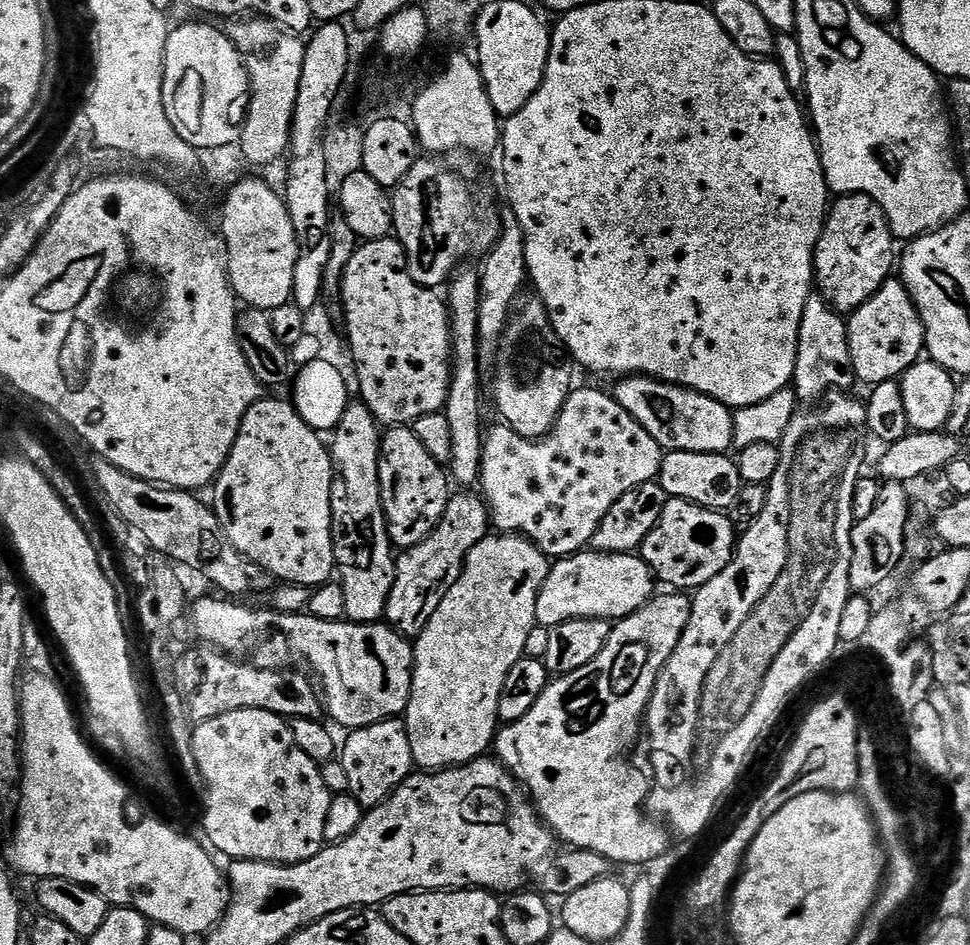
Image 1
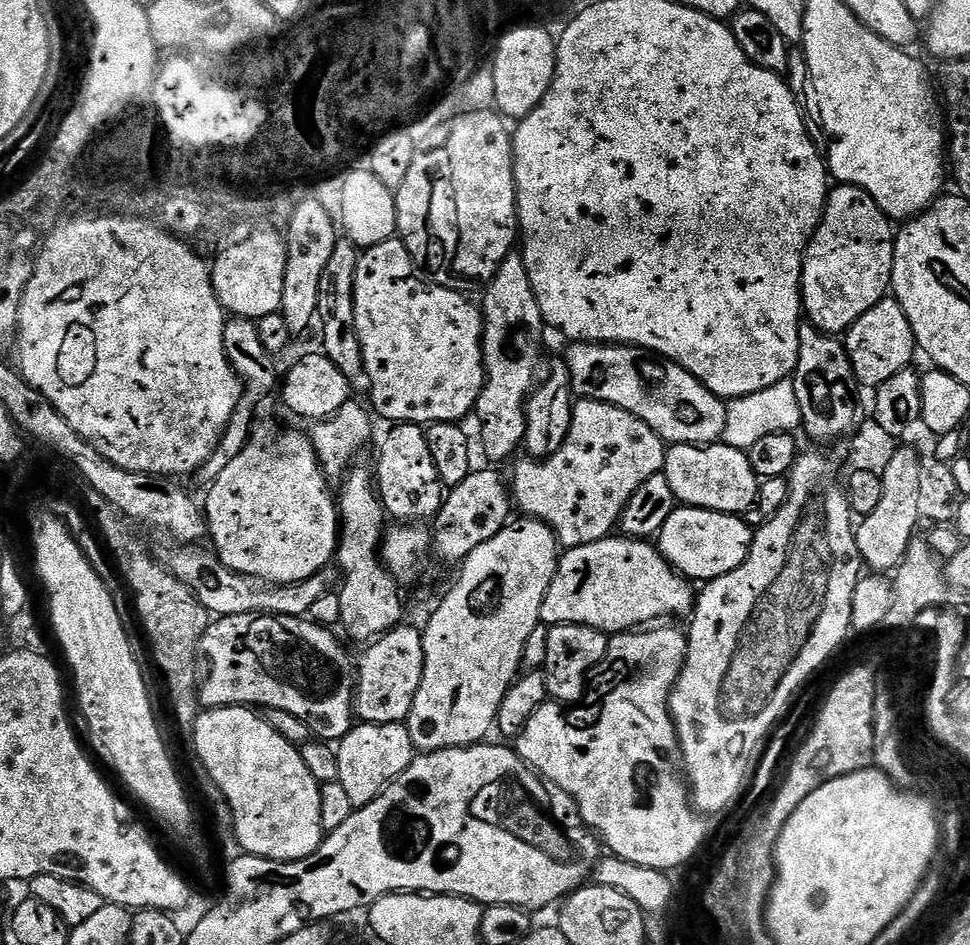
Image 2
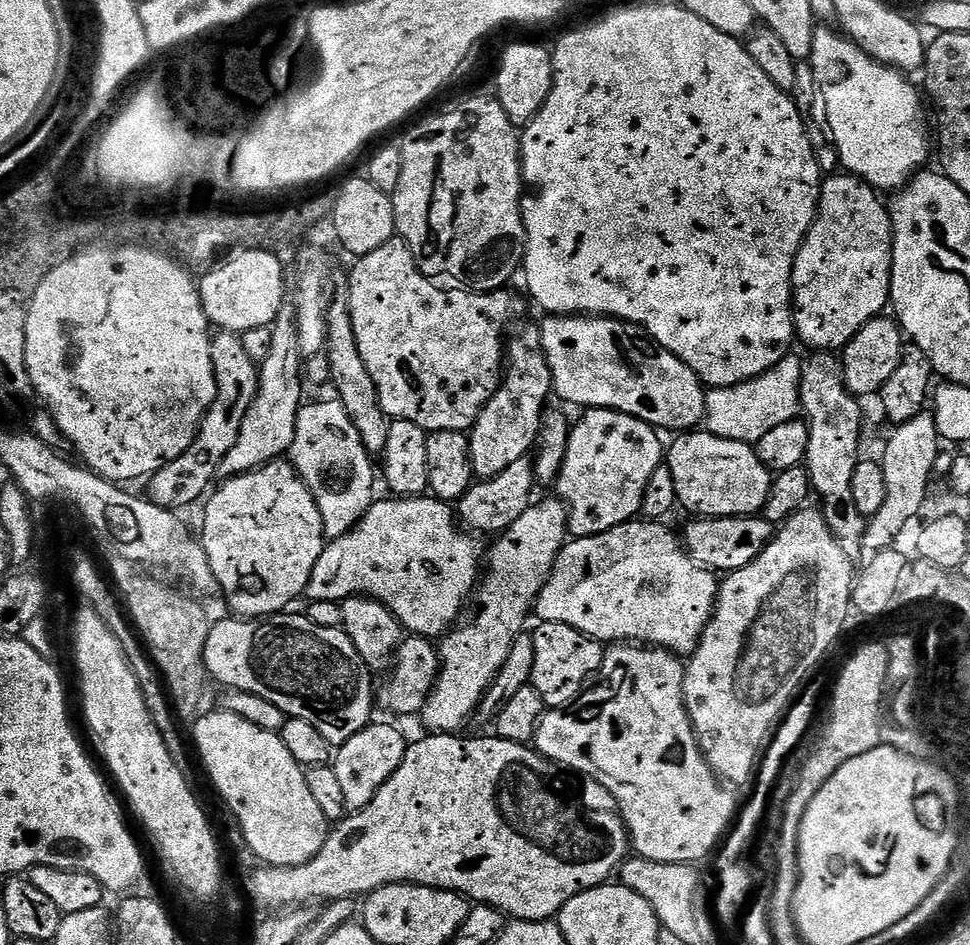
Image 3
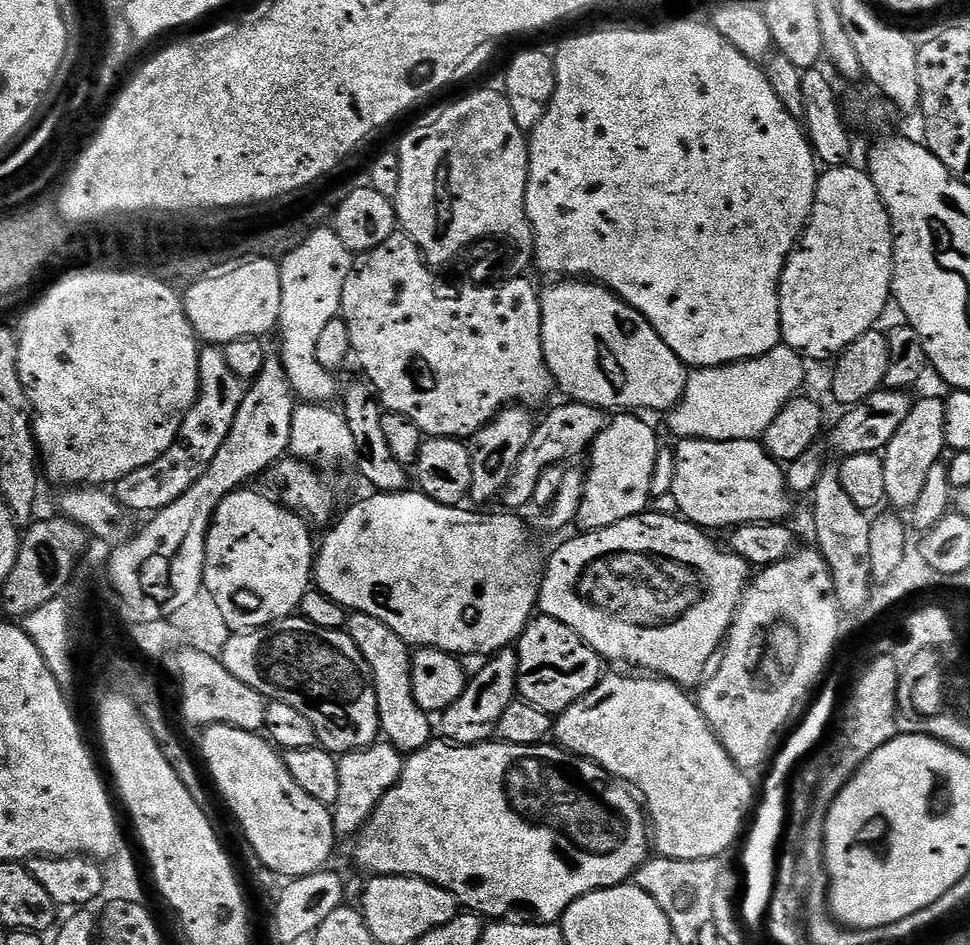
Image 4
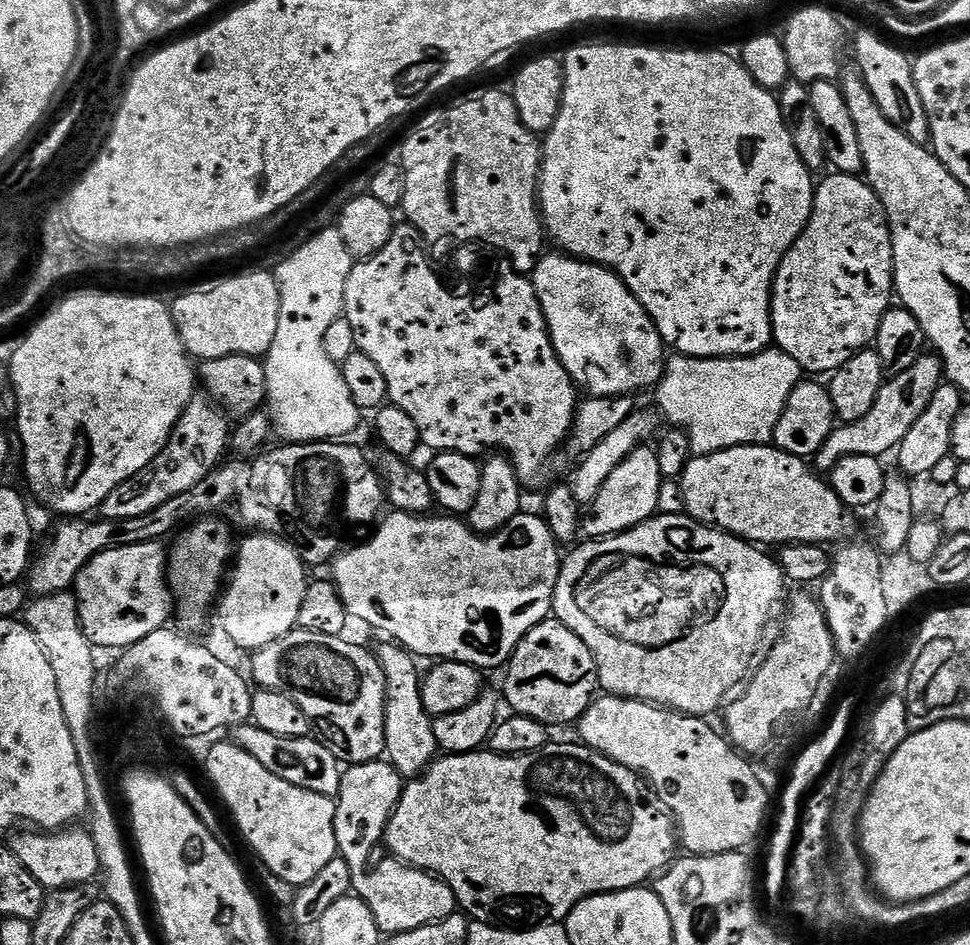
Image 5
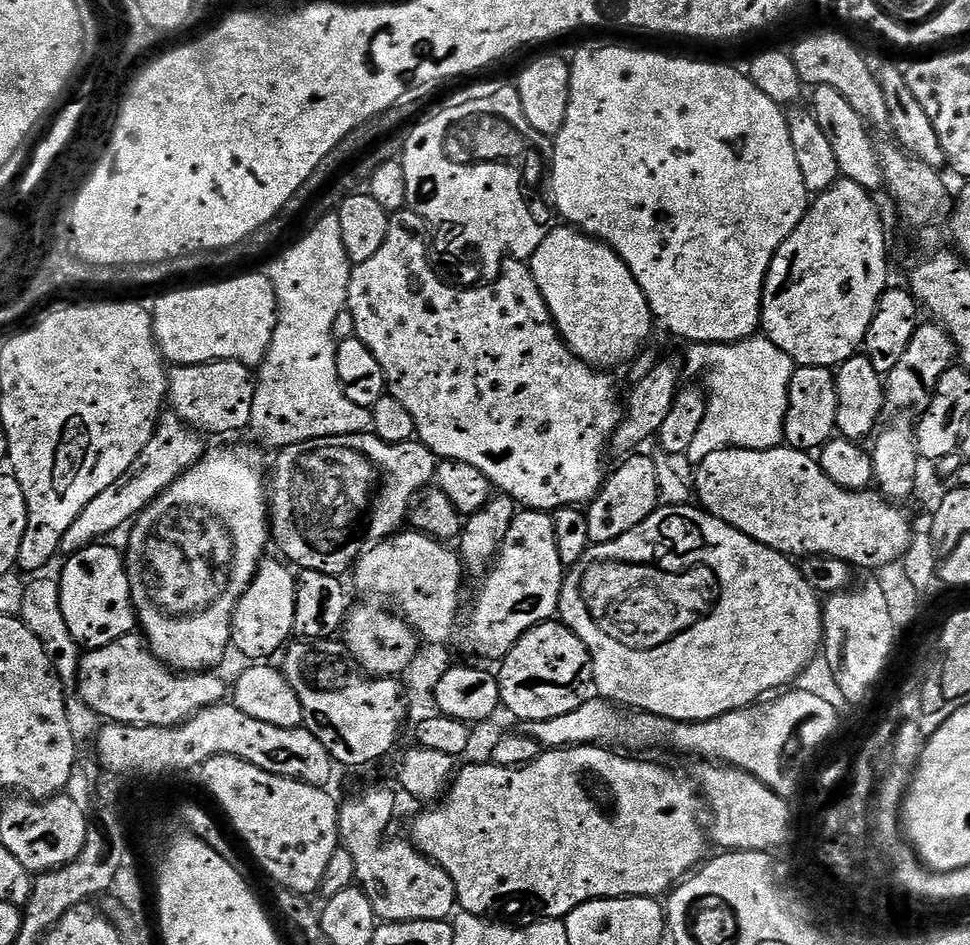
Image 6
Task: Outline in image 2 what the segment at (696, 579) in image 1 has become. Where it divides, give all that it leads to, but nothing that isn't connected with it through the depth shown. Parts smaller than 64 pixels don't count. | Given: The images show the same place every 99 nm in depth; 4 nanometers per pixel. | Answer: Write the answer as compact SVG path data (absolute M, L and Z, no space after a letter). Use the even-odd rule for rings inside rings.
M678 506L658 533L659 550L669 564L689 581L717 580L722 578L722 574L730 574L730 570L738 570L750 554L754 528L744 519L743 515L730 512Z

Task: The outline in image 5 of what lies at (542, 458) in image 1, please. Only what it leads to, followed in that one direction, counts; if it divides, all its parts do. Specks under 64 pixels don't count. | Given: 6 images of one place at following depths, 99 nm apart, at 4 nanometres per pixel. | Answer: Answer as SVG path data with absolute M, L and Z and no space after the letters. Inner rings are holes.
M648 446L634 450L634 454L627 456L622 466L618 466L618 470L606 478L606 486L602 486L598 498L590 506L589 512L592 513L583 517L583 535L588 538L617 536L620 532L629 532L634 526L651 520L659 509L656 507L660 504L660 483L662 477L655 451Z

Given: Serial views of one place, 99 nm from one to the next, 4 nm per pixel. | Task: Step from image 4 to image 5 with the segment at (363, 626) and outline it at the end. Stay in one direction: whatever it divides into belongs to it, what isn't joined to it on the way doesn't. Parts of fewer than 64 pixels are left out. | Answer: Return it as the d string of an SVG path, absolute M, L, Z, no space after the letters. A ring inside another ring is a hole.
M384 642L381 648L375 649L376 660L384 671L386 682L386 706L384 707L384 751L389 764L405 778L423 776L428 765L437 759L438 749L434 738L433 717L429 716L424 703L420 686L421 669L416 669L417 657L407 648L401 648L395 642Z

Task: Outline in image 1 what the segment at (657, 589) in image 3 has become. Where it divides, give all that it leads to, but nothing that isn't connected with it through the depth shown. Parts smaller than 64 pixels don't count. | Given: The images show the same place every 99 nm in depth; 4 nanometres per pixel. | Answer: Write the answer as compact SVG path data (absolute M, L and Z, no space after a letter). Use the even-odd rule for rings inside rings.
M585 550L574 556L565 556L557 559L549 567L548 580L538 594L536 623L539 627L549 629L567 620L607 620L609 622L625 620L627 616L634 614L653 599L652 584L654 585L652 569L636 554Z

